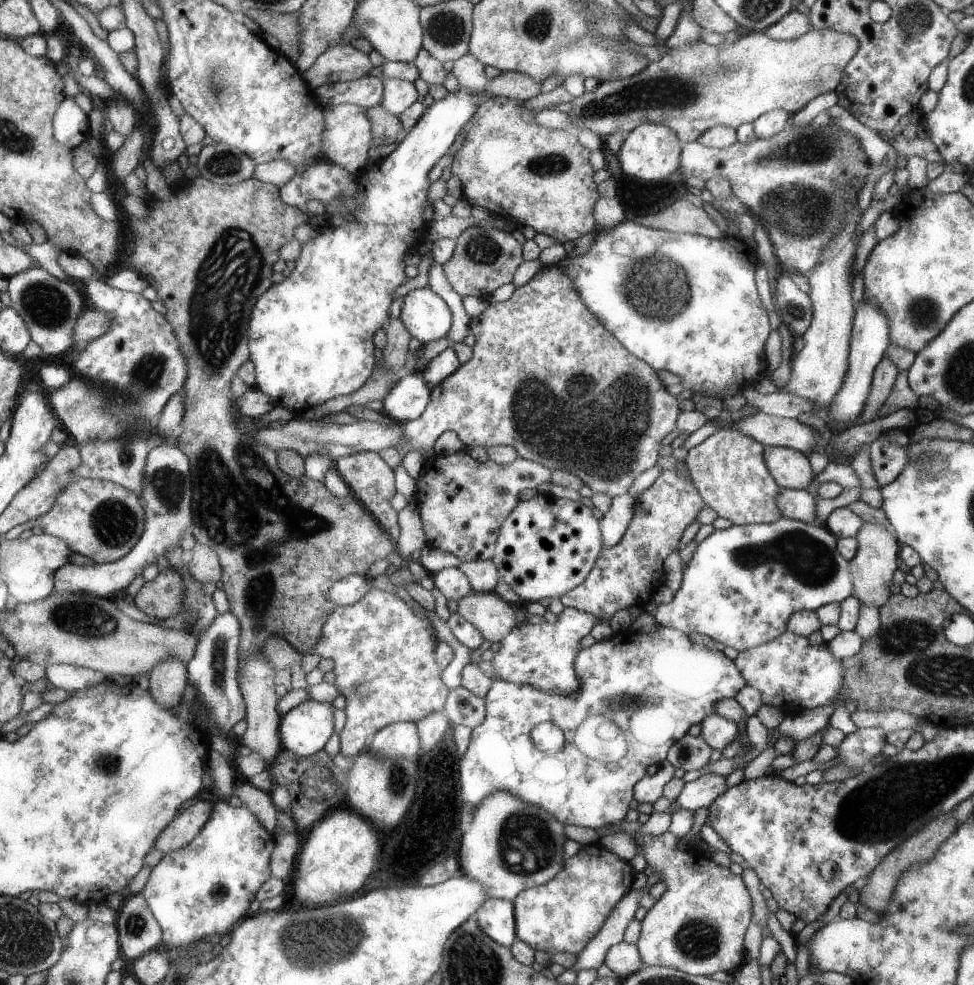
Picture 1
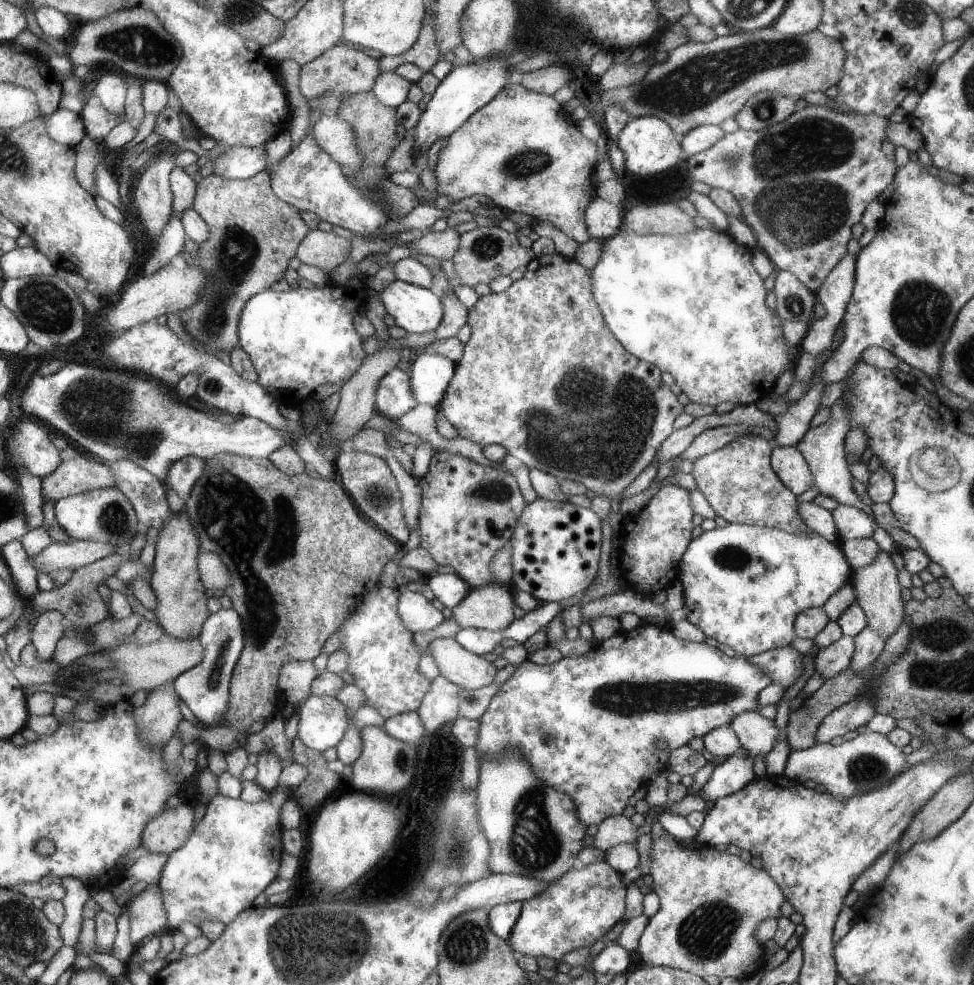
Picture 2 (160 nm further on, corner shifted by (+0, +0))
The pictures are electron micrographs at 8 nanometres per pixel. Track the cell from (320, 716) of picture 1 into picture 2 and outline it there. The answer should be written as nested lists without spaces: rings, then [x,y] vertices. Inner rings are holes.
[[[309,696],[304,704],[298,707],[298,736],[307,747],[325,752],[338,747],[351,727],[349,716],[343,702],[333,696]]]

